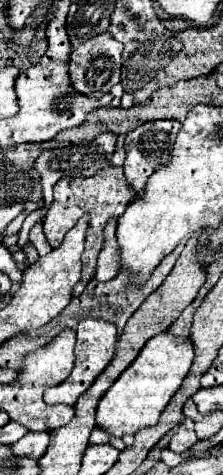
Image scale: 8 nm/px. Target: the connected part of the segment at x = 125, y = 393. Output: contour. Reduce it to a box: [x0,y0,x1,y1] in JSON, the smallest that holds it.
[97,329,195,437]

